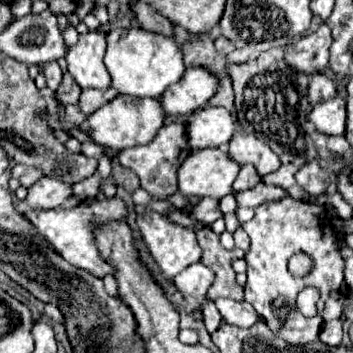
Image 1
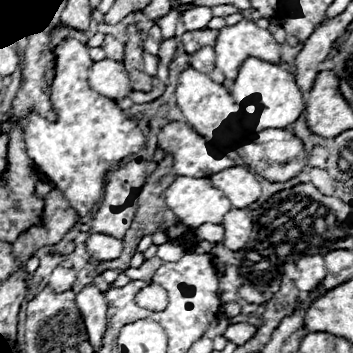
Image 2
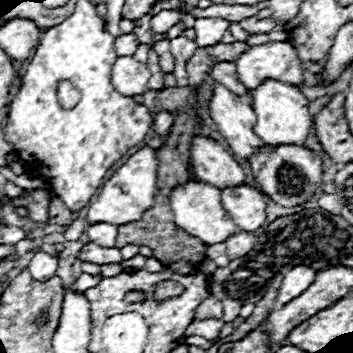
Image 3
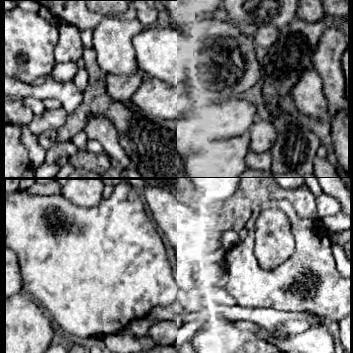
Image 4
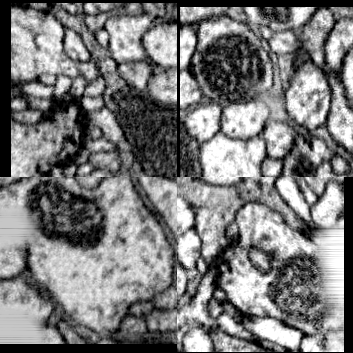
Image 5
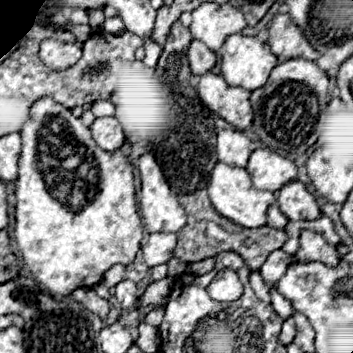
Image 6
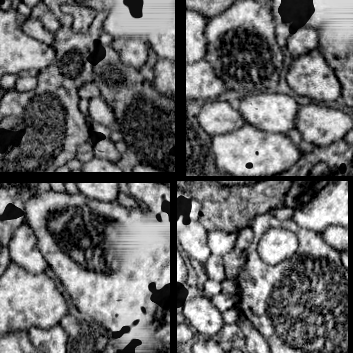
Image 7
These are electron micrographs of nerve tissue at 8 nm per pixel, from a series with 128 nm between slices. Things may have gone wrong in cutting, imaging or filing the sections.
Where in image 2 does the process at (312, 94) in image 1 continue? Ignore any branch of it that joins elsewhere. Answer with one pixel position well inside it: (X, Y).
(342, 266)

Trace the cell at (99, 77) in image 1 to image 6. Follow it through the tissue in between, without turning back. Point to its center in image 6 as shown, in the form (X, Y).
(212, 24)

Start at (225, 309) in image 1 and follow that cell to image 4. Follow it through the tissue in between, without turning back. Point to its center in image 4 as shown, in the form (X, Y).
(316, 343)

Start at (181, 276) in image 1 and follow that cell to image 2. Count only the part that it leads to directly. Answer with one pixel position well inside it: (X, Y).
(105, 248)

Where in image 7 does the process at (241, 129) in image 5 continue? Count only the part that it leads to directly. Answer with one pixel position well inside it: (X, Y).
(271, 112)

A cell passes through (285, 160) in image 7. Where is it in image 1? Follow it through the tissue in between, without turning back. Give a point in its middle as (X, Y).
(205, 174)

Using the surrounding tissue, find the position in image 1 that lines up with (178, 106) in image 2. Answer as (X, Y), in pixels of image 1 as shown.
(120, 141)

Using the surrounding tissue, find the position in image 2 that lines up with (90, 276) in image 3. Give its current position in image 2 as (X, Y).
(104, 284)

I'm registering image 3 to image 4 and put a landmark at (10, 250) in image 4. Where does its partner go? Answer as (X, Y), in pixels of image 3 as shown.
(53, 40)

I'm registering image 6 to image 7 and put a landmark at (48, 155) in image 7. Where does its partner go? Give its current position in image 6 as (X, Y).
(79, 99)

